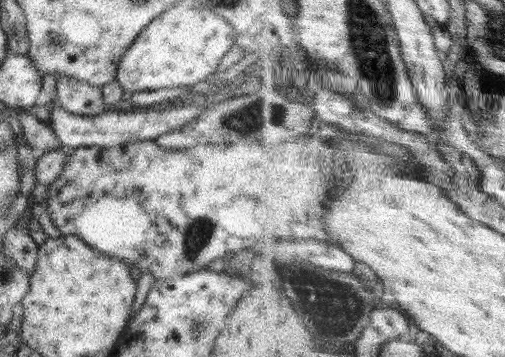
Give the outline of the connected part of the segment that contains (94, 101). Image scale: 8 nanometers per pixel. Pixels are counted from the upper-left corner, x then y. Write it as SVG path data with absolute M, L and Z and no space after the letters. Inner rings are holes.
M60 77L56 81L57 104L72 114L96 116L106 110L102 88L92 87L72 77Z

